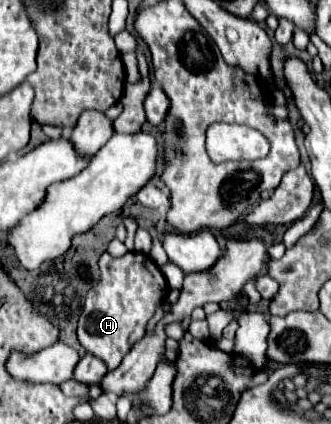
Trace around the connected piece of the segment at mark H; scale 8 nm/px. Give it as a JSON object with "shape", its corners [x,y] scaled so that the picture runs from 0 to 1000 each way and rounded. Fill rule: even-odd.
{"shape":[[[314,594],[296,623],[302,660],[266,684],[254,708],[236,755],[236,807],[260,830],[308,844],[326,873],[344,873],[363,863],[375,835],[387,835],[405,807],[441,783],[441,764],[471,736],[471,717],[489,712],[508,689],[508,665],[465,613],[429,594],[381,594],[363,608]]]}

